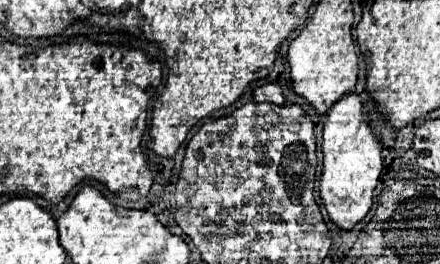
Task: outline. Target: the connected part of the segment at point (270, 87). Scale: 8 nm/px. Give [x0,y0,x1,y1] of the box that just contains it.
[253,84,285,106]

